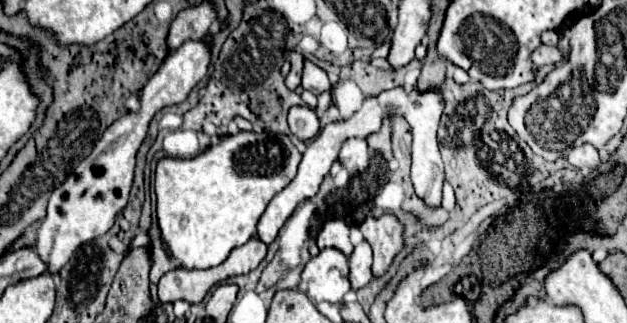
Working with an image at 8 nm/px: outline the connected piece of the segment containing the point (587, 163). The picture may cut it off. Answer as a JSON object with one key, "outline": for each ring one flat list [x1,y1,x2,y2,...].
{"outline":[[581,145,581,147,573,147,567,155,569,163,577,169,593,169,599,165,599,155,597,149,593,145]]}

